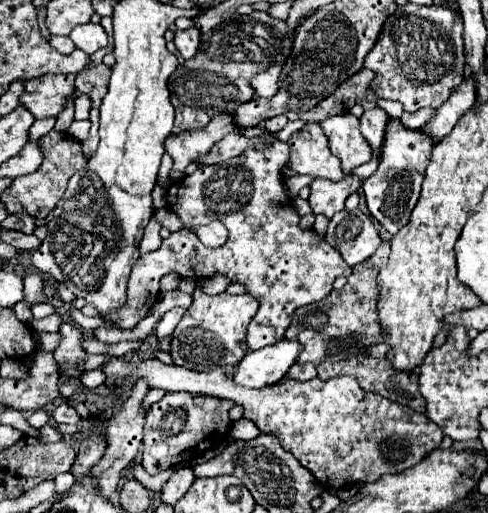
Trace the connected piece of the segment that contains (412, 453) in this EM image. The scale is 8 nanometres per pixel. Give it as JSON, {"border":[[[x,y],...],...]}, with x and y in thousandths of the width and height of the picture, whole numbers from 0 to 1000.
{"border":[[[227,696],[211,723],[219,735],[293,735],[309,754],[338,762],[387,762],[473,778],[498,793],[498,813],[518,821],[535,844],[564,844],[580,875],[592,875],[666,953],[699,953],[703,942],[756,942],[789,922],[822,922],[900,871],[900,832],[875,809],[850,801],[834,809],[814,786],[744,762],[727,735],[686,735],[678,743],[637,739],[625,747],[584,735],[576,747],[539,758],[498,758],[477,747],[482,715],[473,712],[404,727],[367,712],[338,712],[326,700],[268,708],[248,696]]]}

